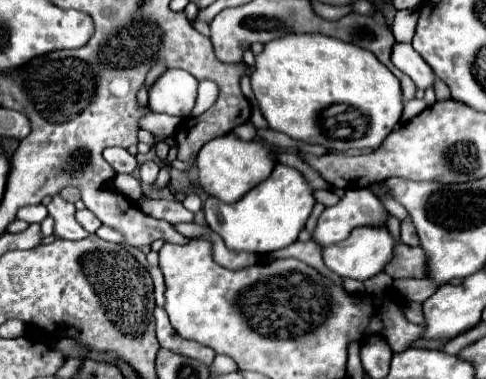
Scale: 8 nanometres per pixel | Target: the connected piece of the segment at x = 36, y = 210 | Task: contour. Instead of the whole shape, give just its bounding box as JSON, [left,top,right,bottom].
[16,205,48,223]

